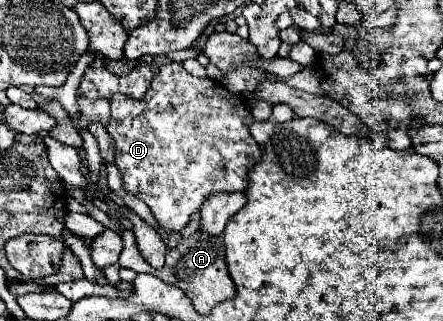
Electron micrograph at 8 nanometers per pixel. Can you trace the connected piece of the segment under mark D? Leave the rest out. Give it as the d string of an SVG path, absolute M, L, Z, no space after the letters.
M167 63L155 71L151 89L145 91L141 99L115 93L109 101L111 121L107 131L115 139L115 163L123 173L123 187L127 193L147 203L153 217L167 233L181 231L211 193L235 193L247 189L249 171L259 163L261 149L249 133L253 115L241 95L231 93L213 79L189 75L181 63Z

